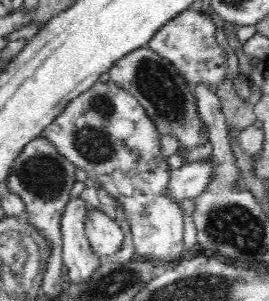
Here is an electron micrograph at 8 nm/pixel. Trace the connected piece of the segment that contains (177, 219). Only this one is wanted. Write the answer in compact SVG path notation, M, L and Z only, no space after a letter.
M111 79L105 83L96 82L88 91L70 101L41 136L48 139L76 168L86 170L88 178L98 180L108 195L117 200L120 216L128 217L130 222L137 258L157 264L180 259L184 251L183 212L179 203L170 199L168 194L171 171L166 157L161 154L162 136L135 96Z

